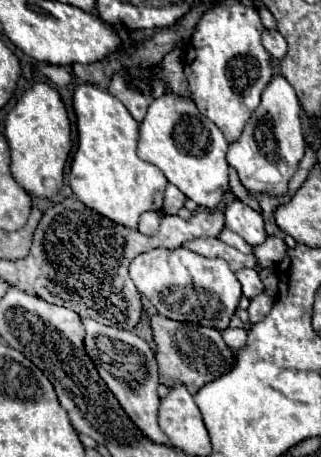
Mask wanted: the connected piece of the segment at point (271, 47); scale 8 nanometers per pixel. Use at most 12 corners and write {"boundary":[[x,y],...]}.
{"boundary":[[264,30],[262,44],[282,60],[288,52],[286,40],[276,30]]}

